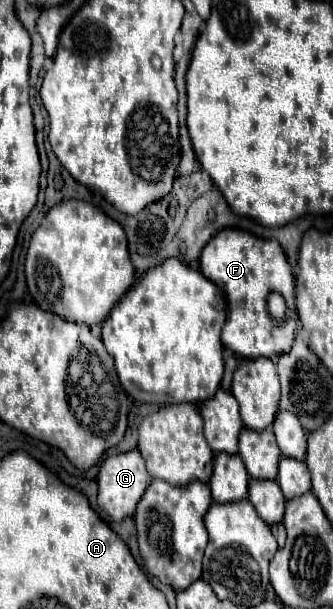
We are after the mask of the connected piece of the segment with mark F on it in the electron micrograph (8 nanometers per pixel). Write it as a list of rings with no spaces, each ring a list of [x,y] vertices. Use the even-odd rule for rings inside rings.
[[[234,227],[222,229],[202,249],[200,271],[210,281],[218,283],[226,293],[228,317],[222,327],[222,343],[228,349],[246,359],[272,359],[290,349],[298,327],[298,315],[294,309],[294,275],[276,239],[260,239]],[[270,293],[280,293],[284,297],[288,307],[284,319],[274,319],[268,313]]]

